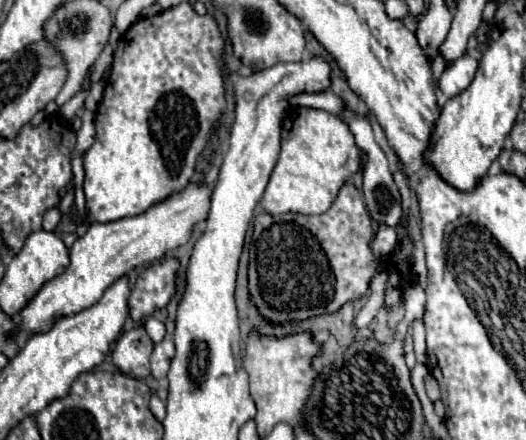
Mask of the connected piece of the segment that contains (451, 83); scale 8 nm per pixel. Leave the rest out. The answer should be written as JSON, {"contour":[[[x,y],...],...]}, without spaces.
{"contour":[[[462,55],[460,59],[448,63],[440,77],[440,83],[438,83],[440,91],[448,99],[456,97],[456,93],[462,93],[472,83],[472,77],[476,75],[476,65],[478,65],[478,61],[470,55]]]}

